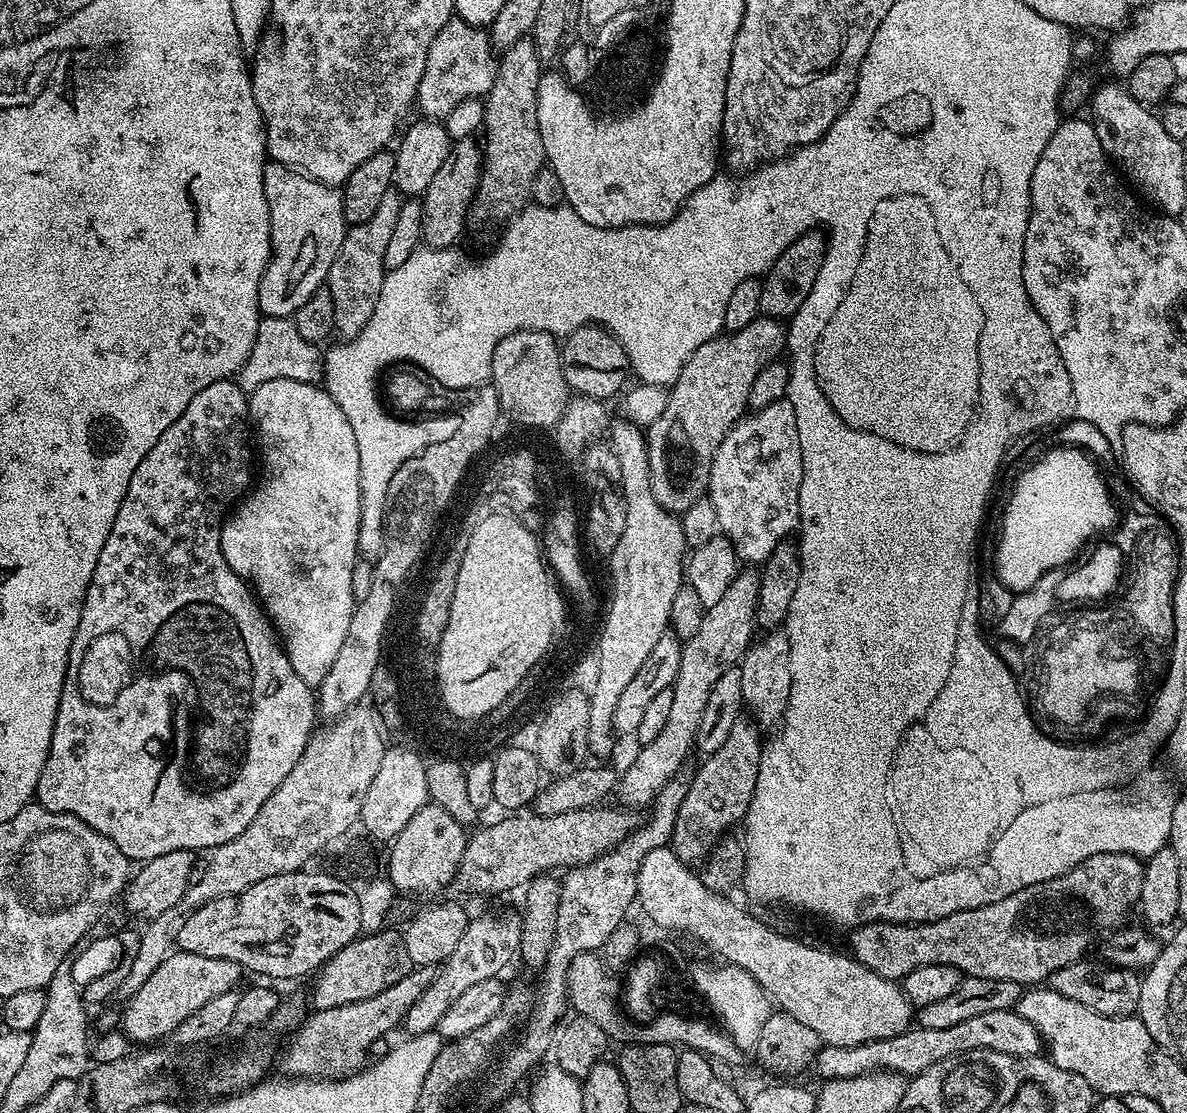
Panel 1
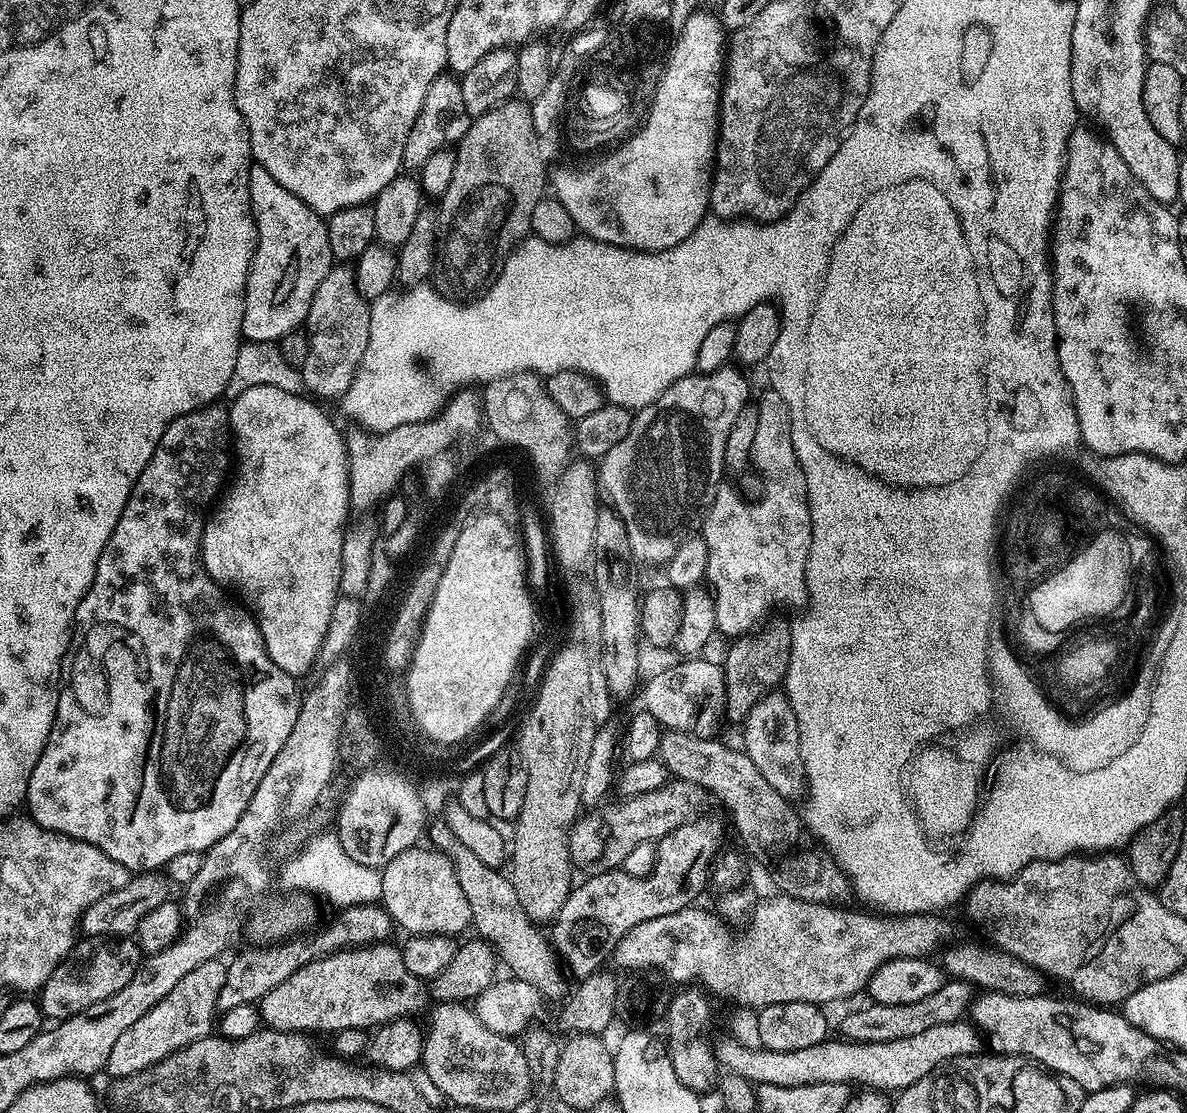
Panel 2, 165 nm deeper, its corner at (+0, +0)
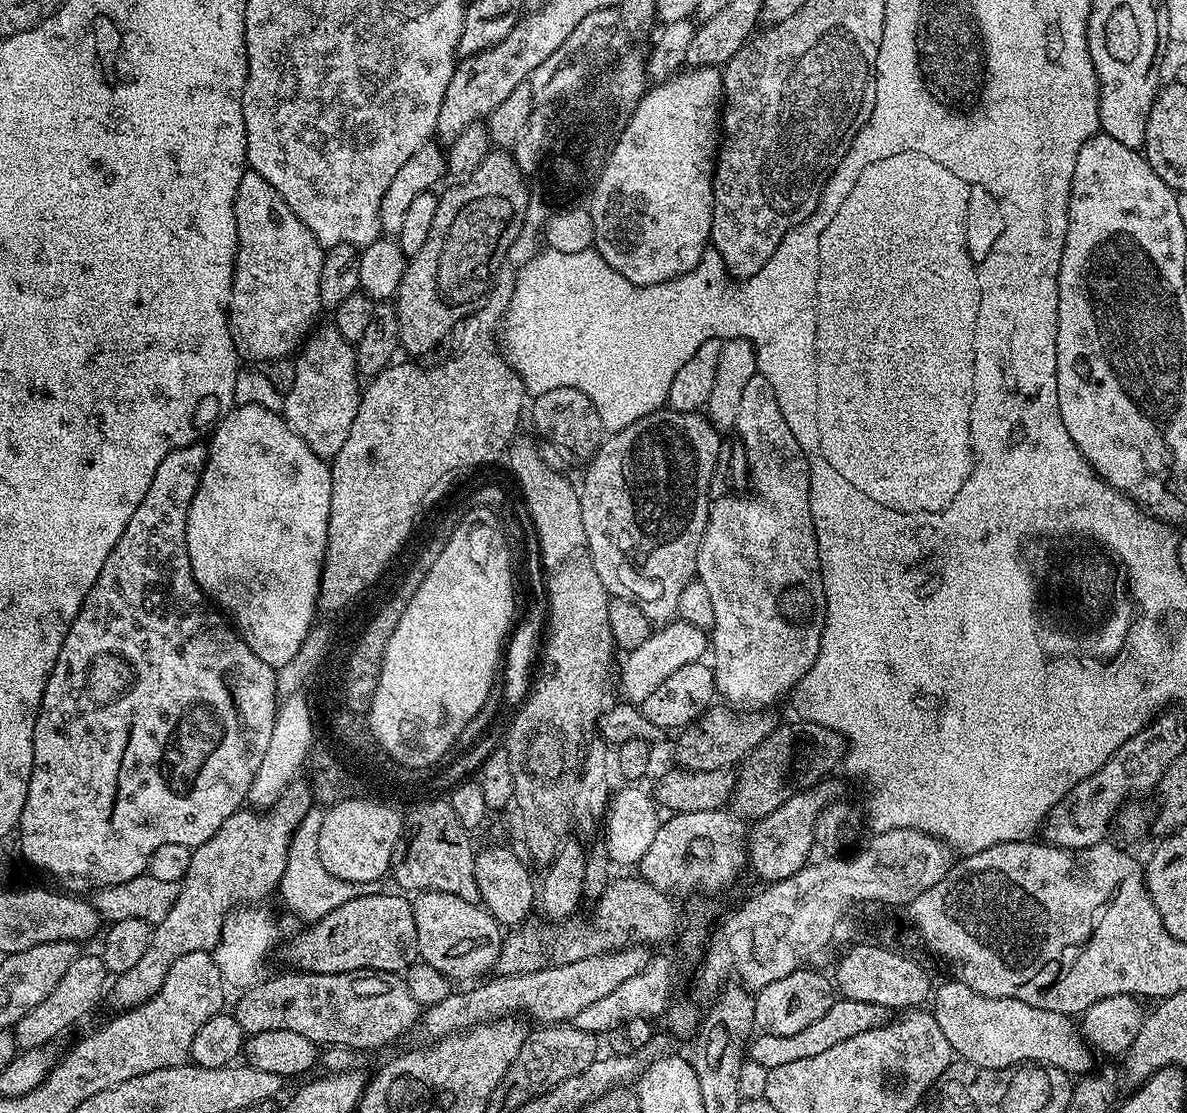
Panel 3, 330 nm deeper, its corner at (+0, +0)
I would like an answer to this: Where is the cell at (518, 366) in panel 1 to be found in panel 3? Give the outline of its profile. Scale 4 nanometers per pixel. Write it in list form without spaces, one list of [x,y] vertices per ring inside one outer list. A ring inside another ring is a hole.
[[[526,438],[519,439],[517,448],[512,454],[516,472],[523,480],[522,497],[528,508],[531,528],[536,532],[540,558],[543,567],[555,570],[561,564],[573,559],[576,551],[585,547],[584,527],[582,526],[582,506],[577,485],[567,480],[564,472],[551,469],[539,456],[539,447],[530,444]]]

